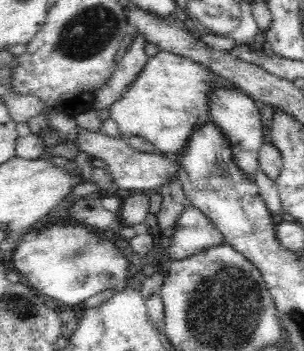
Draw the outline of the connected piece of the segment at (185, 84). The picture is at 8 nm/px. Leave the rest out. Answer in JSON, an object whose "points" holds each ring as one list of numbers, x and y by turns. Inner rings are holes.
{"points":[[160,51,148,58,134,83,122,92,122,96,108,110,120,127,123,138,141,136,154,145,156,152,174,157,182,152,182,148,186,148,194,130,210,119,208,94,216,86,230,88,234,84,189,58]]}

